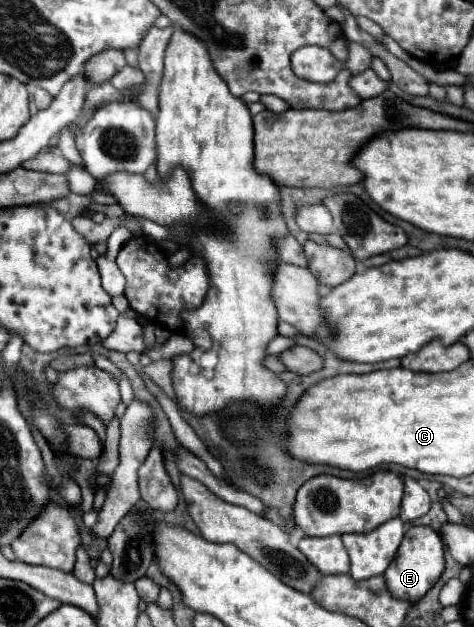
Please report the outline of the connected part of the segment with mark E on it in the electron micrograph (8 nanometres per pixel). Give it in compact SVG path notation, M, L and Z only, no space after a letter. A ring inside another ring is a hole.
M411 527L403 537L395 561L391 561L391 565L385 571L385 583L395 599L417 603L439 581L443 569L445 569L445 557L439 533L433 531L431 527Z

